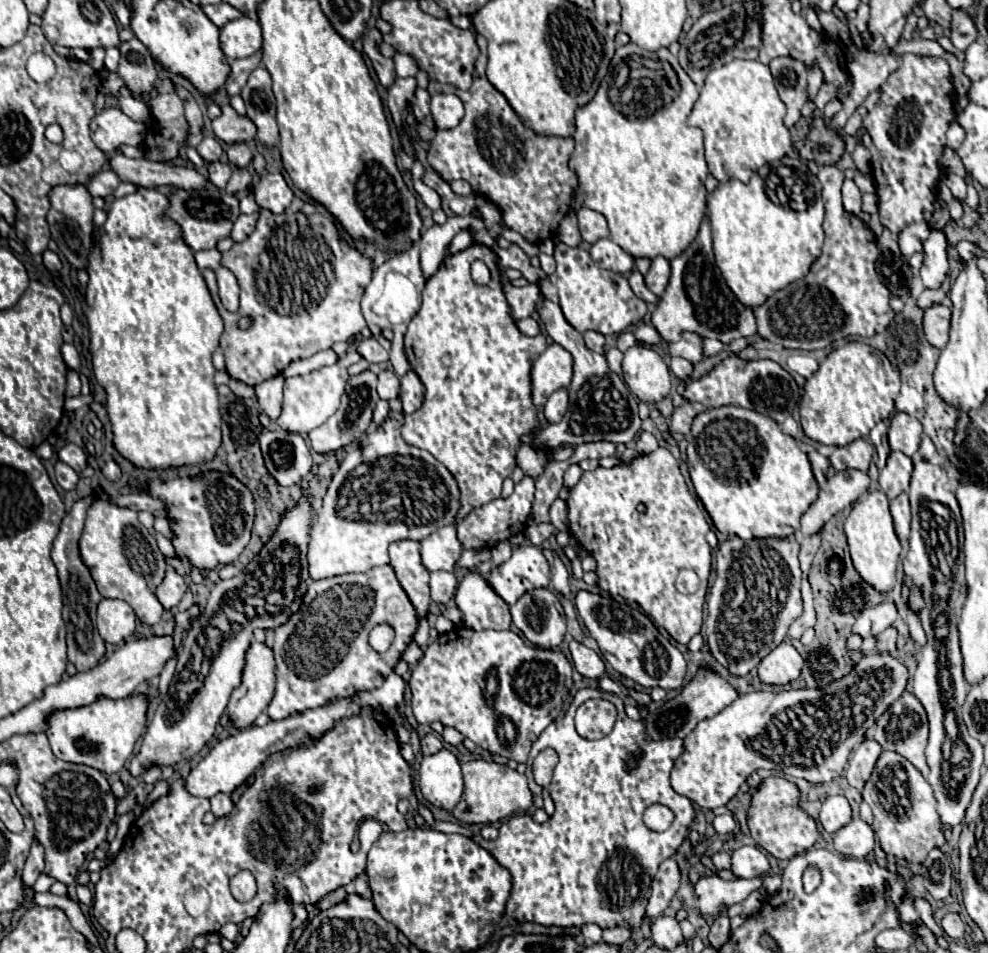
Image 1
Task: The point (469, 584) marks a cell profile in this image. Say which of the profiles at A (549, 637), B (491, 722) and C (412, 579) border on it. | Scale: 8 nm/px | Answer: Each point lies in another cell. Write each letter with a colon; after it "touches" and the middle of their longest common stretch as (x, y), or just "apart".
A: touches (511, 617)
B: touches (486, 629)
C: apart

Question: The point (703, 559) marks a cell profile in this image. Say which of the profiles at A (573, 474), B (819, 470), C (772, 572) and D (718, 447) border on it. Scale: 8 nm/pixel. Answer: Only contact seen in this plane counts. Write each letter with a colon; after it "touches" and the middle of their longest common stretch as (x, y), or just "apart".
A: touches (578, 480)
B: apart
C: touches (712, 572)
D: touches (700, 503)

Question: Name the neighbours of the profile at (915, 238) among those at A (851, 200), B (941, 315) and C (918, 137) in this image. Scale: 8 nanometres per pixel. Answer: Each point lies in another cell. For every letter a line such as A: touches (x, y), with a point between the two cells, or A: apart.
A: apart
B: apart
C: touches (912, 223)

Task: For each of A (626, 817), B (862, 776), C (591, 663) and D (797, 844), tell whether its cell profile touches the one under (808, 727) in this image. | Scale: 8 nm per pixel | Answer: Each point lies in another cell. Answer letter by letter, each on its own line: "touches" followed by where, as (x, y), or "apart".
A: touches (670, 780)
B: touches (850, 754)
C: apart
D: touches (782, 775)

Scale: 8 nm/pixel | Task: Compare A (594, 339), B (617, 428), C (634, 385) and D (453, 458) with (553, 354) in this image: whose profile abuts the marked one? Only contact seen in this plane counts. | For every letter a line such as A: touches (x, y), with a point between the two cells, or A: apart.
A: apart
B: touches (571, 358)
C: apart
D: touches (531, 380)

